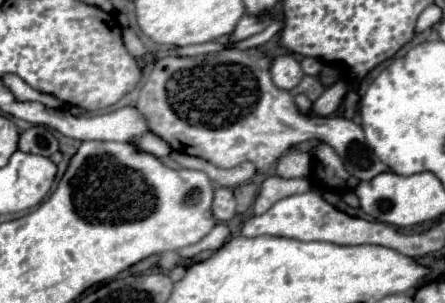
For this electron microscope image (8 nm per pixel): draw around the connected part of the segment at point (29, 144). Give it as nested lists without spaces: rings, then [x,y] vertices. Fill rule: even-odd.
[[[32,126],[26,132],[20,134],[18,148],[22,152],[40,154],[40,156],[52,156],[60,150],[60,142],[56,138],[56,132],[52,132],[46,126]]]

